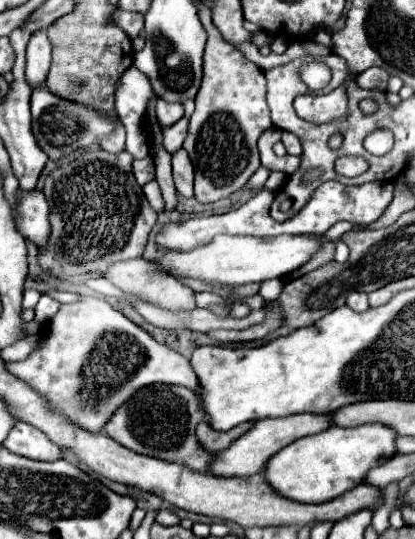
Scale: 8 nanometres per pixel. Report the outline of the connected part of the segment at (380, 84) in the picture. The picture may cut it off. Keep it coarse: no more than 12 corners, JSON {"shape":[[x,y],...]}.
{"shape":[[378,67],[358,75],[364,89],[388,89],[390,75]]}

